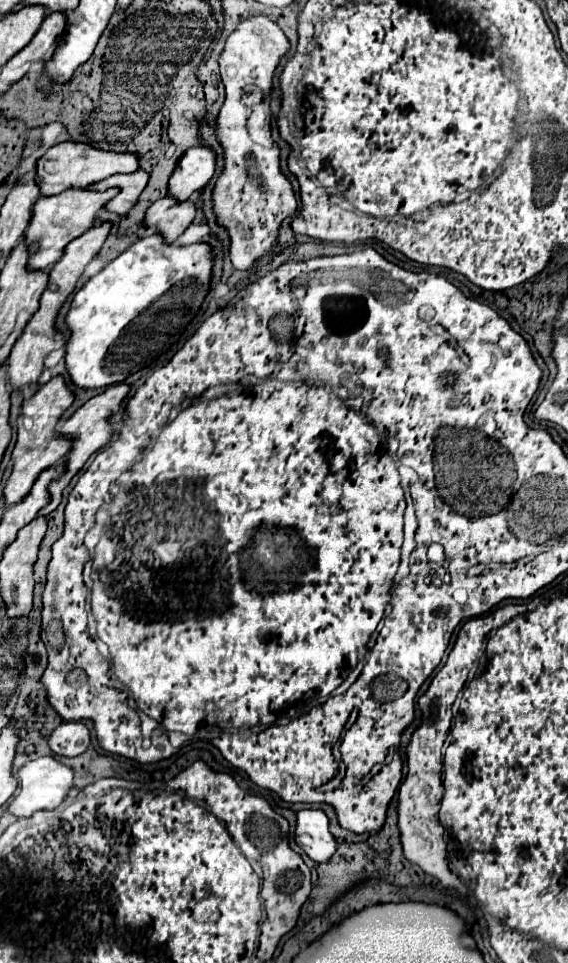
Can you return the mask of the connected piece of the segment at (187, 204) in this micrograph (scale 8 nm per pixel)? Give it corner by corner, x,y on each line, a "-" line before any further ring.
167,195
155,201
145,215
145,225
155,225
157,231
163,233
167,243
173,243
195,219
197,205
193,201
177,201
175,197

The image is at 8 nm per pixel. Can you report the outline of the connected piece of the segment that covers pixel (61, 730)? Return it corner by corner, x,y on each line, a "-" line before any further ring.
81,721
61,723
49,737
49,747
55,755
75,757
81,755
91,745
91,733

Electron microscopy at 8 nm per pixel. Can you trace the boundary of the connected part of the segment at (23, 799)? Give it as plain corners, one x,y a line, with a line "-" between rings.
39,757
31,763
27,763
25,767
19,769
17,773
19,777
19,785
21,785
21,793
17,795
17,799
9,805
9,811
17,817
29,817
39,809
55,809
59,807
59,803
69,795
69,791
75,787
75,769
61,763
57,757

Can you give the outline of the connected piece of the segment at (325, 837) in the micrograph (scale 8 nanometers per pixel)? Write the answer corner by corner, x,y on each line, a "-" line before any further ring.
303,809
297,813
297,845
317,863
325,863
337,851
337,841
329,831
329,819
321,809

